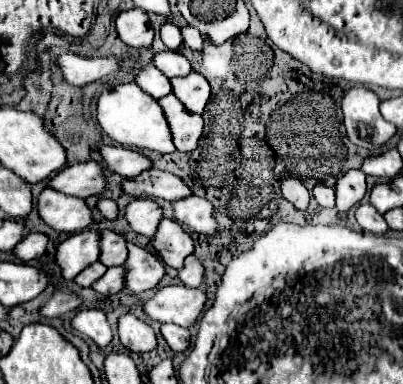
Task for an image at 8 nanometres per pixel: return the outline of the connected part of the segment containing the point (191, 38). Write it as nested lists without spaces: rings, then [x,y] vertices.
[[[186,26],[182,28],[182,36],[184,36],[184,44],[194,48],[194,50],[202,50],[204,48],[204,40],[202,40],[202,34],[194,28],[194,26]]]

